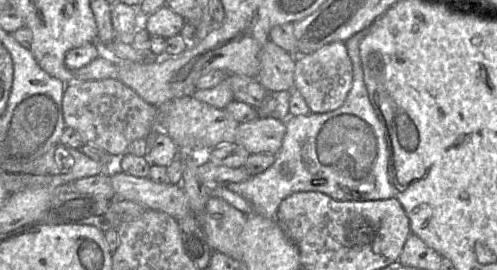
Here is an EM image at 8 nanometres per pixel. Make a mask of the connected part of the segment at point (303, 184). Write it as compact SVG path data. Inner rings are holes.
M364 29L345 42L352 61L353 81L343 105L326 113L309 113L282 120L286 124L286 133L275 162L261 174L226 186L248 200L254 213L276 220L280 203L289 195L304 191L321 192L338 201L395 197L395 188L389 180L389 150L383 124L370 102L359 56L359 46L366 34L367 29Z

